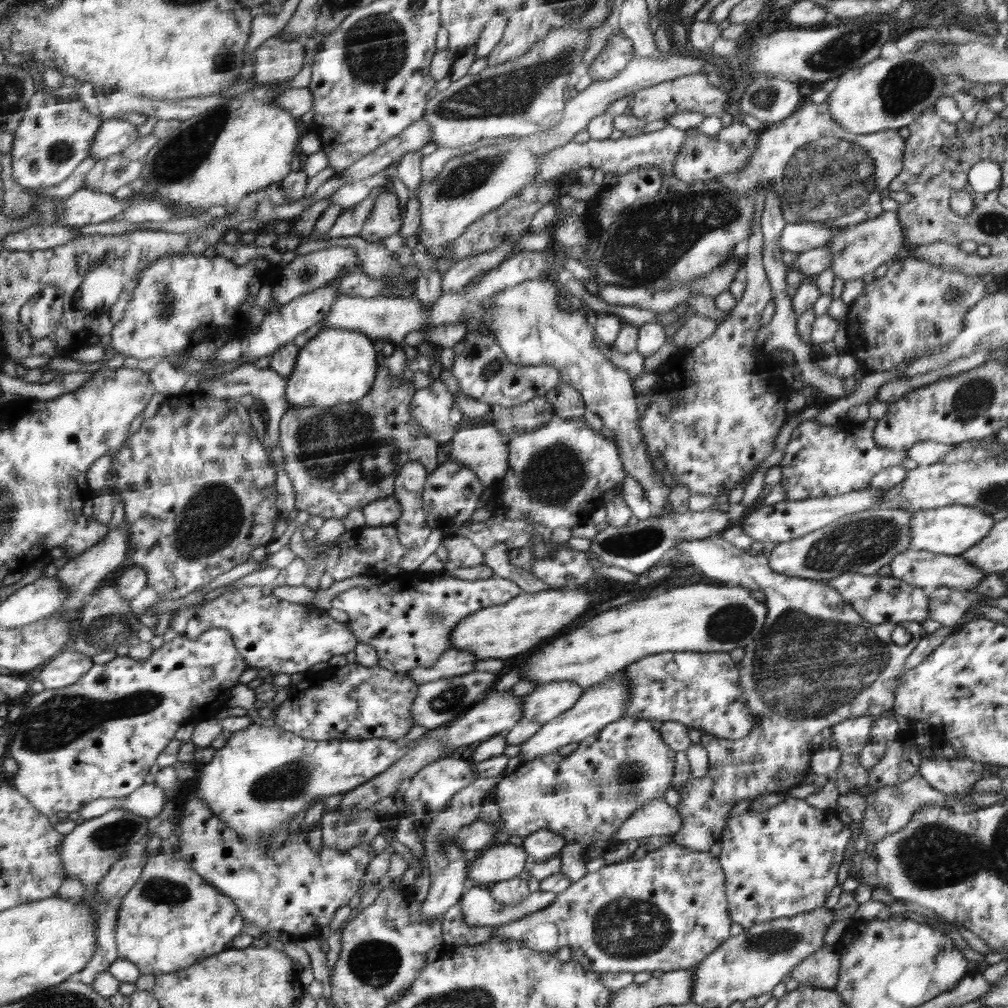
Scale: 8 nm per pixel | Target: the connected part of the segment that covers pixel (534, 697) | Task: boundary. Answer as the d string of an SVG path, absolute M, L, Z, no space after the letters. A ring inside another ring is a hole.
M554 680L552 683L539 685L526 696L522 719L533 720L543 725L572 708L583 692L581 686L569 680Z

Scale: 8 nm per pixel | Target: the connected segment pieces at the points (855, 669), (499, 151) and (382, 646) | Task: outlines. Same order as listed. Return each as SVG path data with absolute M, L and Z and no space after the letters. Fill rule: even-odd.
M719 536L681 540L675 543L675 547L682 552L684 563L697 566L698 570L716 579L718 583L756 588L766 596L768 612L765 623L756 638L744 647L744 657L739 662L738 682L743 690L742 700L755 718L755 724L748 736L738 740L702 732L700 744L708 752L708 773L701 778L691 776L679 789L680 803L676 808L682 817L681 829L674 834L660 837L621 841L616 850L602 853L606 865L624 862L637 854L639 847L653 851L664 842L709 852L710 846L721 838L730 810L740 800L770 793L786 793L805 782L805 777L810 772L812 755L817 749L812 745L812 737L816 733L848 719L866 714L880 716L891 710L904 662L921 639L922 627L919 622L867 622L828 583L774 572L769 568L769 559L762 553L751 556L745 549L738 548ZM897 626L906 628L912 635L904 646L892 641L892 632Z
M634 53L632 60L611 80L594 82L578 96L566 103L565 118L557 127L536 135L518 137L510 135L494 144L487 144L468 154L451 158L440 167L440 172L429 183L417 186L417 199L420 203L420 226L417 230L419 242L427 246L427 252L438 260L443 258L445 250L466 228L470 227L481 216L488 215L507 200L518 195L530 184L539 181L538 159L563 144L569 143L579 132L586 130L590 120L600 116L616 100L633 96L642 89L661 85L665 81L675 80L684 76L707 73L713 67L711 60L704 61L700 57L668 55L667 58L644 58Z
M497 575L480 579L480 582L464 582L446 576L418 582L390 582L387 579L375 589L360 586L345 590L332 598L331 607L348 614L345 624L357 636L359 643L376 649L378 665L404 673L416 667L433 666L443 652L452 648L453 632L466 616L508 603L518 594L520 588L515 582Z

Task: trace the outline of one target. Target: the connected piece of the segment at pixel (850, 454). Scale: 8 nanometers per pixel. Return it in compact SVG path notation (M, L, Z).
M814 420L802 421L792 432L780 463L782 478L779 484L785 491L784 502L798 502L822 497L836 497L866 489L870 480L884 468L901 466L908 450L880 448L872 438L872 430L842 430L836 426L820 426Z

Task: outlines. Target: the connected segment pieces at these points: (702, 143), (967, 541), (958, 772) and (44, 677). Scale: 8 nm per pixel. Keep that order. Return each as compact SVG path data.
M738 115L731 125L722 127L716 136L707 136L697 127L687 130L687 139L674 161L673 174L678 180L686 184L720 180L731 172L739 173L749 163L757 147L759 132L751 130Z
M951 504L937 509L915 511L909 522L911 541L910 549L927 551L933 554L961 556L982 540L994 526L992 514L975 506Z
M962 756L953 758L926 758L922 760L919 773L924 780L944 794L968 794L973 786L988 774L981 762Z
M80 651L63 652L60 656L55 656L47 664L38 676L44 688L57 689L70 686L81 676L91 669L93 665L91 657L84 655Z

